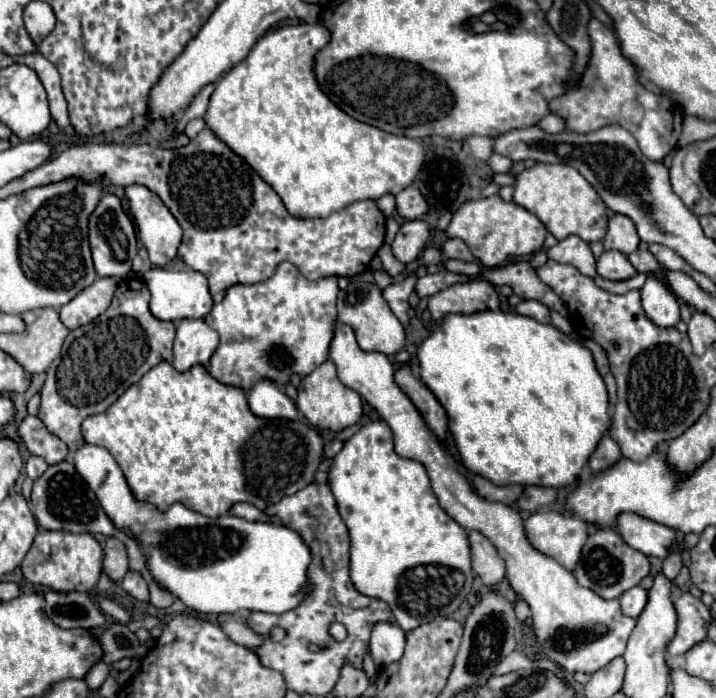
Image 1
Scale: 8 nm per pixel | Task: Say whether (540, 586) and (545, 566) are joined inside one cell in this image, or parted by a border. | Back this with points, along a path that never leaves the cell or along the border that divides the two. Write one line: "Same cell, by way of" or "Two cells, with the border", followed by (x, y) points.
Same cell, by way of (539, 576)

